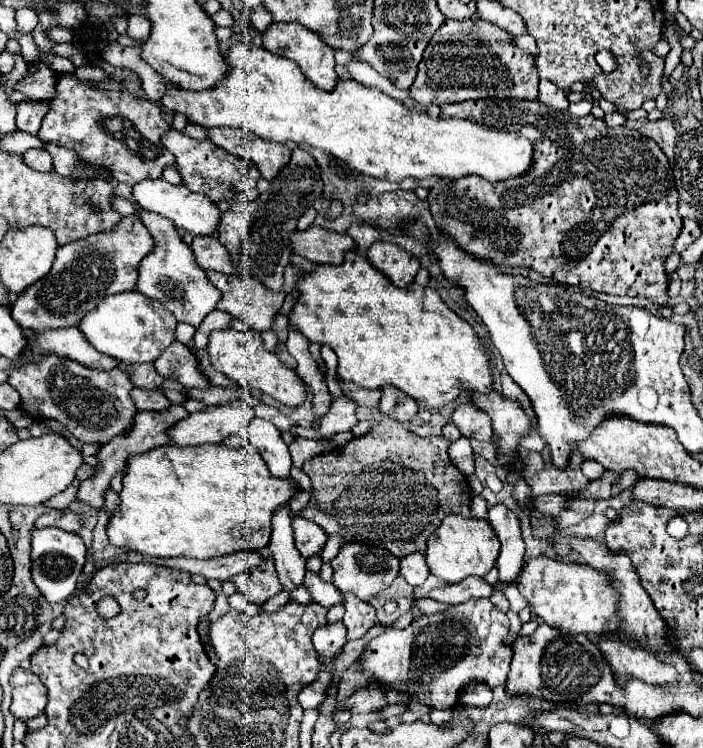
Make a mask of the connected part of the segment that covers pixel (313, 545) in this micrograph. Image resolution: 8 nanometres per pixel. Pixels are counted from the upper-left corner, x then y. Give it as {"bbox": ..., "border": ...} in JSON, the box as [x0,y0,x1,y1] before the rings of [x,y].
{"bbox":[292,517,328,559],"border":[[[292,517],[292,531],[294,531],[294,543],[304,559],[320,555],[328,537],[324,535],[324,531],[320,531],[320,527],[316,527],[316,523],[302,517]]]}

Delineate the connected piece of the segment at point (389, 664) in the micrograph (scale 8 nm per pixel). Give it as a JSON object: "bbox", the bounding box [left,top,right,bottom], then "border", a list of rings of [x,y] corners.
{"bbox":[362,599,512,709],"border":[[[468,599],[444,613],[424,615],[406,629],[380,623],[384,631],[364,645],[362,671],[372,683],[408,693],[410,699],[432,709],[446,709],[458,703],[458,693],[468,683],[504,685],[510,671],[512,647],[504,643],[508,617],[490,599]]]}

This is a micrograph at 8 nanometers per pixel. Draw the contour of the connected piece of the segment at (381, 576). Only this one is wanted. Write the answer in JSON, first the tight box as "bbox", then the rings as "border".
{"bbox":[330,543,400,601],"border":[[[344,543],[336,559],[330,561],[334,569],[334,585],[338,591],[354,593],[358,599],[368,601],[370,597],[384,591],[400,573],[400,559],[394,557],[390,551],[384,551],[380,547],[372,545],[360,545],[360,543]]]}

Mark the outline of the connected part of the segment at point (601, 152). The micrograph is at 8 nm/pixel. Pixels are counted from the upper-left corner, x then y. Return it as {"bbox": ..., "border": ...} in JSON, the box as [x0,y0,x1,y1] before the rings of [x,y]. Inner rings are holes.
{"bbox":[428,99,682,305],"border":[[[476,99],[476,101],[462,101],[462,103],[446,103],[440,107],[444,117],[460,117],[460,119],[470,119],[478,125],[486,125],[486,127],[494,127],[494,129],[504,129],[504,131],[512,131],[512,133],[520,133],[524,137],[528,137],[534,143],[534,163],[532,169],[516,179],[508,179],[508,181],[500,181],[500,183],[488,183],[476,175],[468,175],[464,179],[456,179],[456,181],[438,181],[428,195],[428,203],[430,203],[430,211],[432,217],[436,221],[436,227],[440,231],[444,231],[446,235],[450,235],[460,249],[476,255],[478,259],[490,261],[502,269],[508,267],[528,267],[534,269],[538,273],[542,273],[548,279],[554,279],[558,283],[568,283],[574,287],[582,287],[582,289],[592,289],[598,293],[606,293],[606,295],[630,295],[630,297],[642,297],[648,299],[656,305],[666,305],[668,303],[668,281],[670,277],[666,275],[664,269],[664,259],[674,251],[674,241],[680,235],[682,229],[682,217],[678,213],[678,191],[674,185],[674,175],[670,169],[670,163],[666,159],[666,155],[662,153],[662,149],[656,145],[656,141],[640,135],[638,131],[630,131],[628,127],[608,127],[602,119],[596,119],[594,115],[588,117],[574,117],[568,111],[556,111],[552,107],[542,105],[540,101],[516,101],[516,99]]]}

